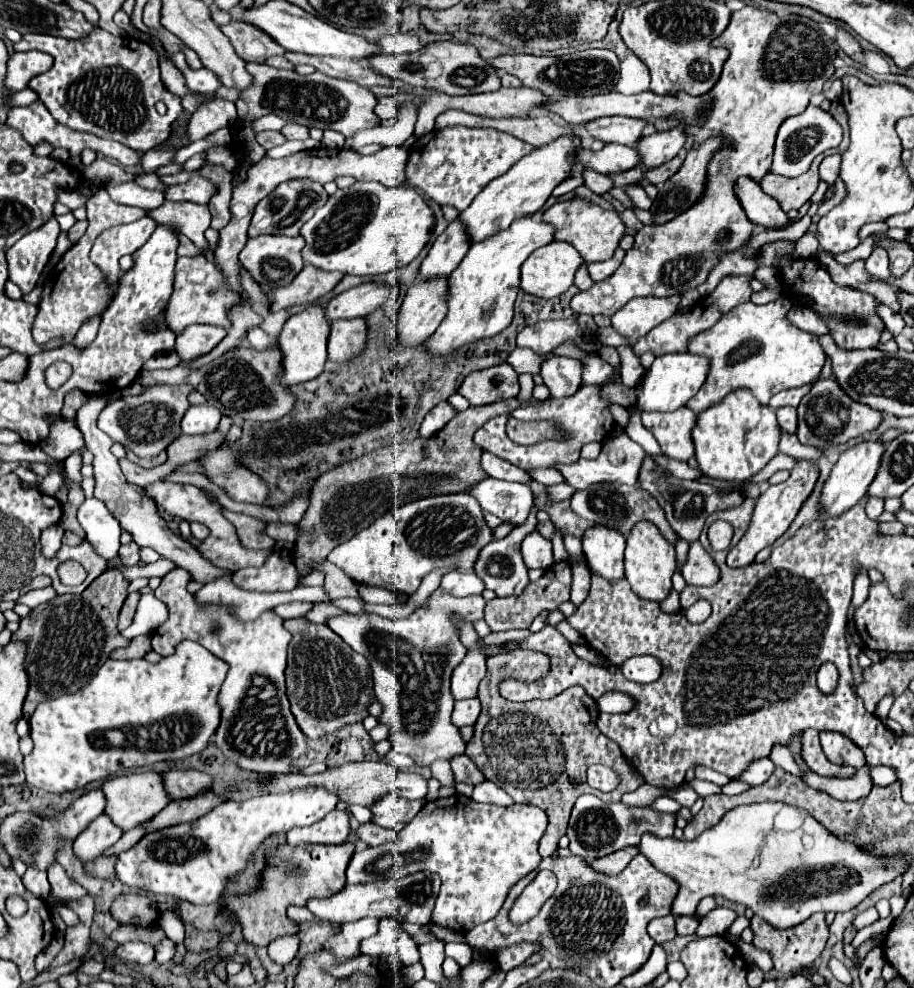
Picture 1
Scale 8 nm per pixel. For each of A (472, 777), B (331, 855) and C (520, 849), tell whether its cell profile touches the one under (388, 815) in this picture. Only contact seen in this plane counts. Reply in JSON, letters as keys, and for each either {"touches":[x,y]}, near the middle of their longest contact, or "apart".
{"A":"apart","B":"apart","C":{"touches":[413,818]}}

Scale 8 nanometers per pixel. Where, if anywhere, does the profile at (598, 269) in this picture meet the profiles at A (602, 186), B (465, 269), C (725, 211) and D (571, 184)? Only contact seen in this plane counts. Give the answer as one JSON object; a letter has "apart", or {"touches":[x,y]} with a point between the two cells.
{"A":"apart","B":"apart","C":{"touches":[613,272]},"D":"apart"}

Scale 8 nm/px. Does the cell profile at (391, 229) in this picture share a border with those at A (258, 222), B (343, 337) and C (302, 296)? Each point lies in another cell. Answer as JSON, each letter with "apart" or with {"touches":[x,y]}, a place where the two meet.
{"A":{"touches":[312,215]},"B":"apart","C":{"touches":[325,270]}}

